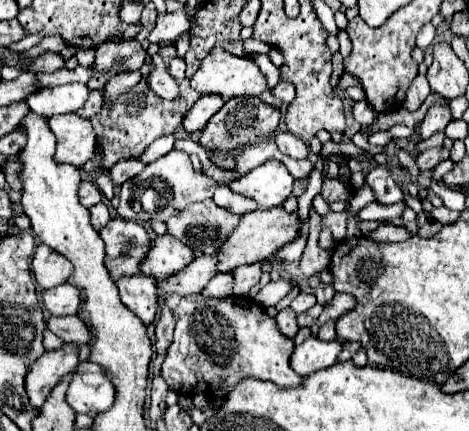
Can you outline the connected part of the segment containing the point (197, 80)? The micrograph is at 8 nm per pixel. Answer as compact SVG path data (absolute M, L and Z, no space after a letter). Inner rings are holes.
M214 48L206 60L202 60L198 72L190 78L190 86L202 94L220 94L224 100L234 96L260 96L268 90L266 76L260 72L258 64L246 56L234 56L222 48Z

